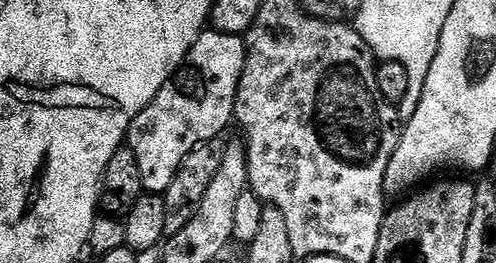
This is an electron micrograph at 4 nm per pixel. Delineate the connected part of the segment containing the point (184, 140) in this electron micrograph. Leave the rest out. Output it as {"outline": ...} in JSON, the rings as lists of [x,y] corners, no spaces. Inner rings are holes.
{"outline":[[[206,29],[179,68],[180,77],[161,86],[157,96],[135,116],[129,127],[127,146],[139,161],[142,188],[149,193],[164,193],[171,185],[183,157],[195,145],[224,136],[234,122],[233,106],[245,64],[245,41],[240,35]]]}

